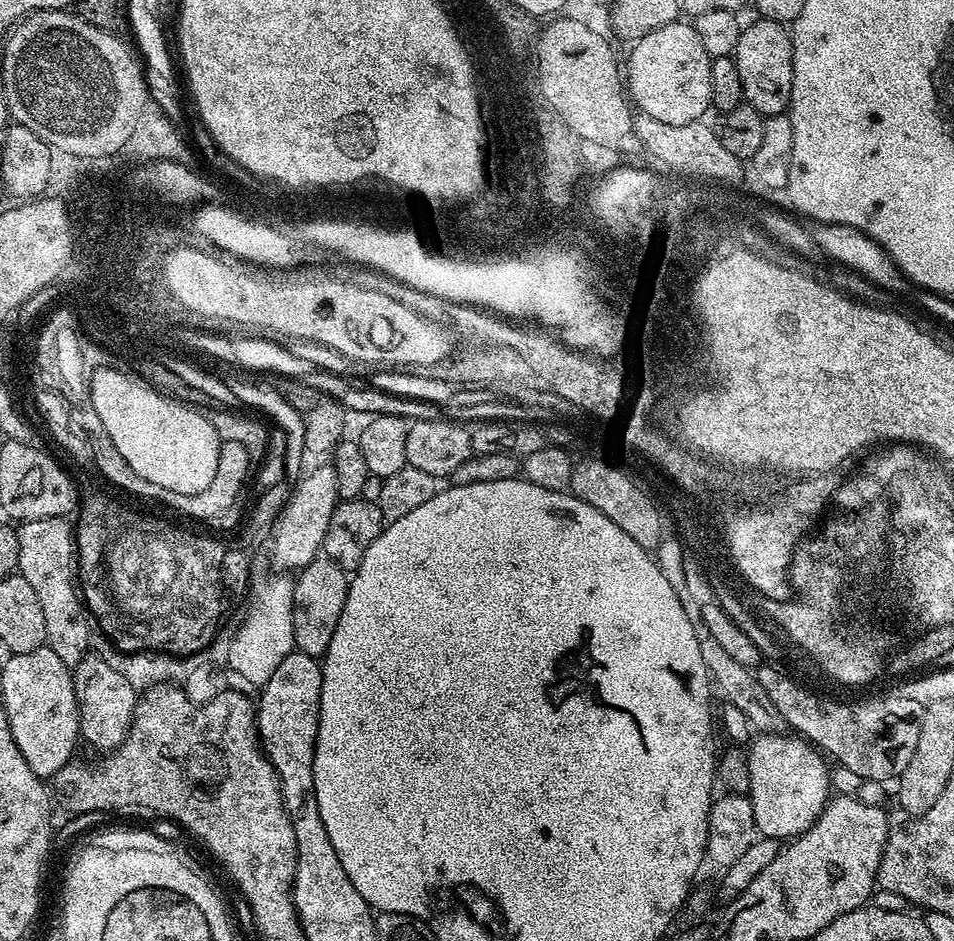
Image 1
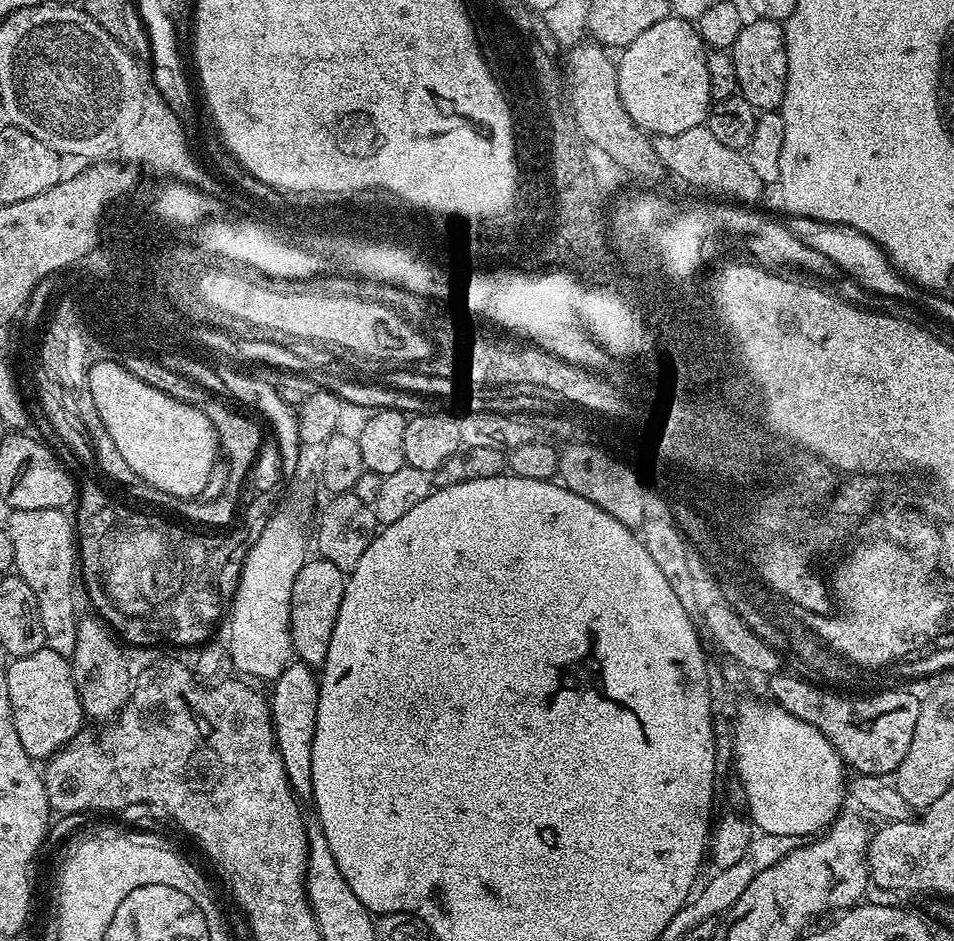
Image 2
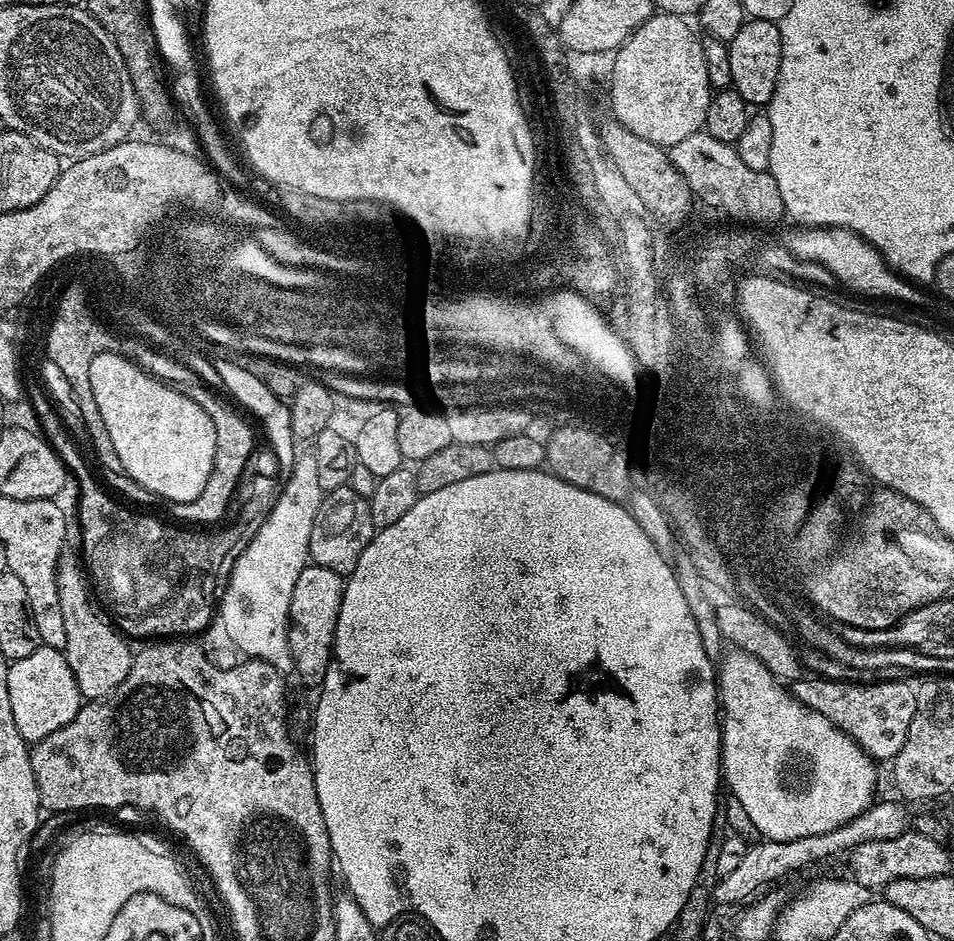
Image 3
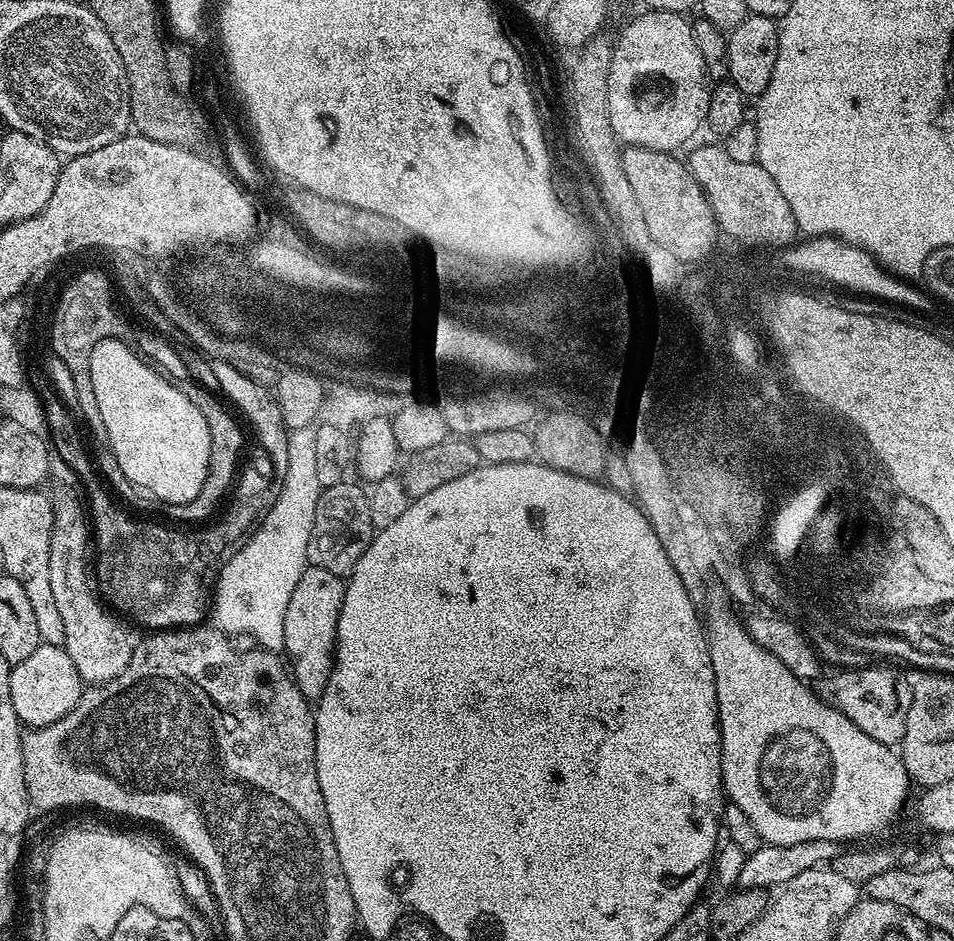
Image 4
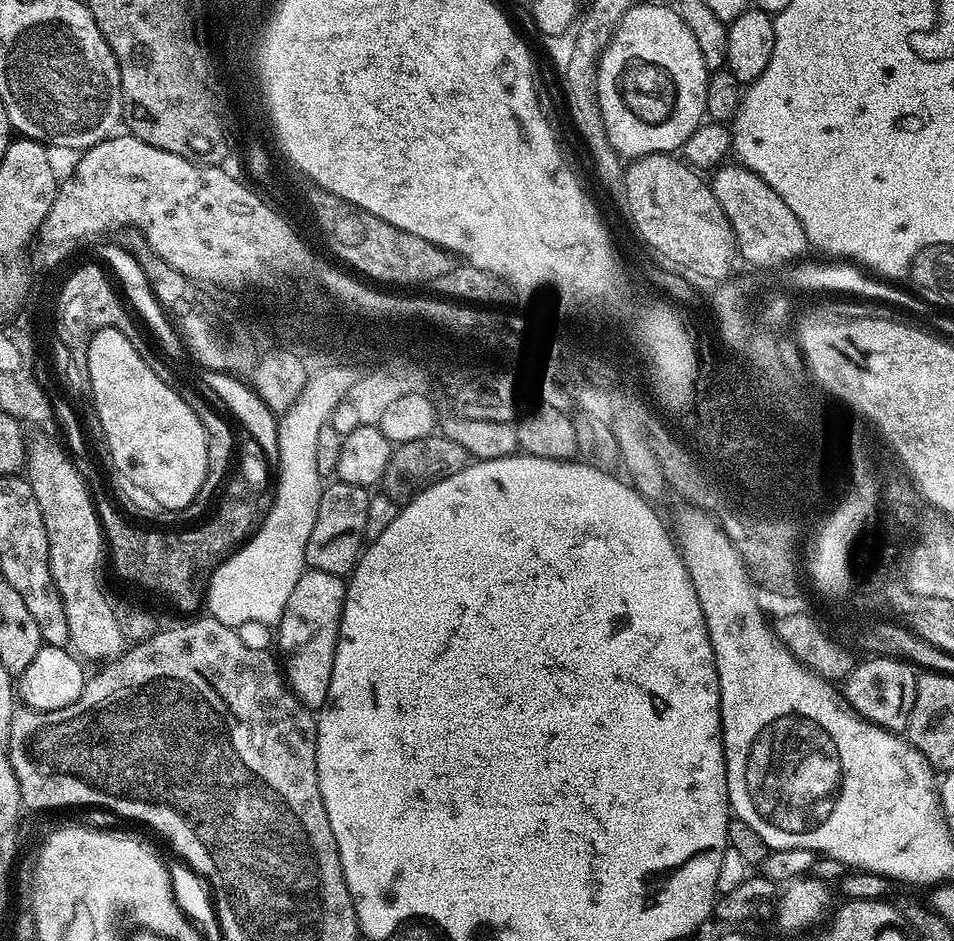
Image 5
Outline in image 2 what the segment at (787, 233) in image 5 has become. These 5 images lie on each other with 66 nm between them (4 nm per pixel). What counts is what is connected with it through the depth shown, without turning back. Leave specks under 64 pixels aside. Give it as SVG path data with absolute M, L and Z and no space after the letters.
M706 126L694 130L682 130L677 136L657 136L654 140L656 156L665 169L668 168L680 180L689 184L689 189L701 188L701 193L712 198L723 198L740 205L755 205L756 199L766 191L766 185L754 174L743 151L722 146Z

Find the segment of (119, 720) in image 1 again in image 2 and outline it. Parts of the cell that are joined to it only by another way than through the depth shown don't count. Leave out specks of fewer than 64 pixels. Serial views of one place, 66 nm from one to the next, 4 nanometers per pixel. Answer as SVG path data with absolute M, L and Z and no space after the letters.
M81 615L76 621L78 642L74 642L74 654L70 657L80 705L85 717L92 722L108 722L119 717L134 683L133 677L128 677L128 664L124 661L125 649L121 641L105 621L104 624L96 616Z

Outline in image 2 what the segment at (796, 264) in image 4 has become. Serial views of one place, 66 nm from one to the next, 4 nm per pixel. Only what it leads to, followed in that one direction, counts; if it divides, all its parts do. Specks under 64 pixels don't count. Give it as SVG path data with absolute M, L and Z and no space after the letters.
M809 216L789 217L786 225L803 244L822 252L830 260L836 258L842 266L854 272L866 286L880 290L880 292L888 292L888 294L908 294L910 292L912 284L893 267L885 252L870 237L854 230L853 227L826 223L824 220L810 219Z

